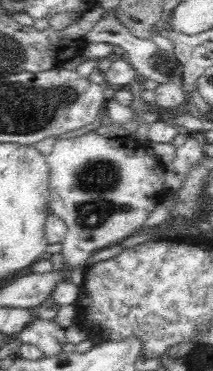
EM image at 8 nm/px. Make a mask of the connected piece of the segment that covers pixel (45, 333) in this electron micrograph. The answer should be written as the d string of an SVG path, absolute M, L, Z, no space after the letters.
M40 316L28 319L28 323L17 333L20 343L29 343L38 346L44 355L56 355L62 352L62 345L67 343L64 336L64 328L61 328L50 319L40 318Z

